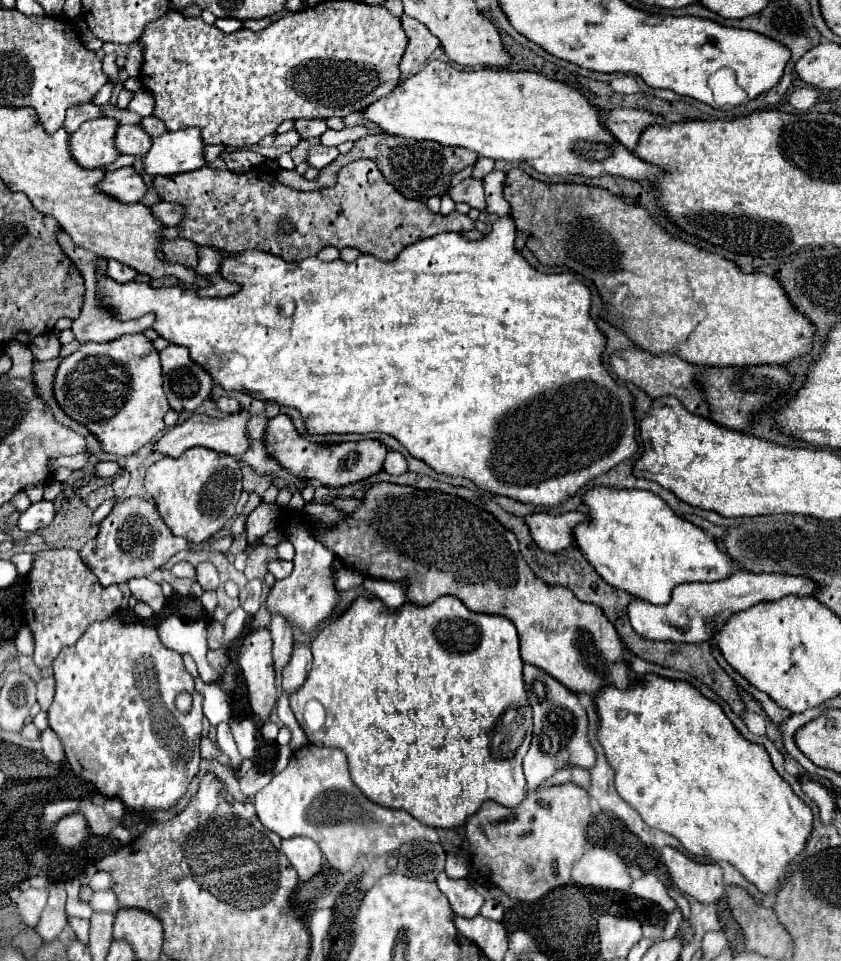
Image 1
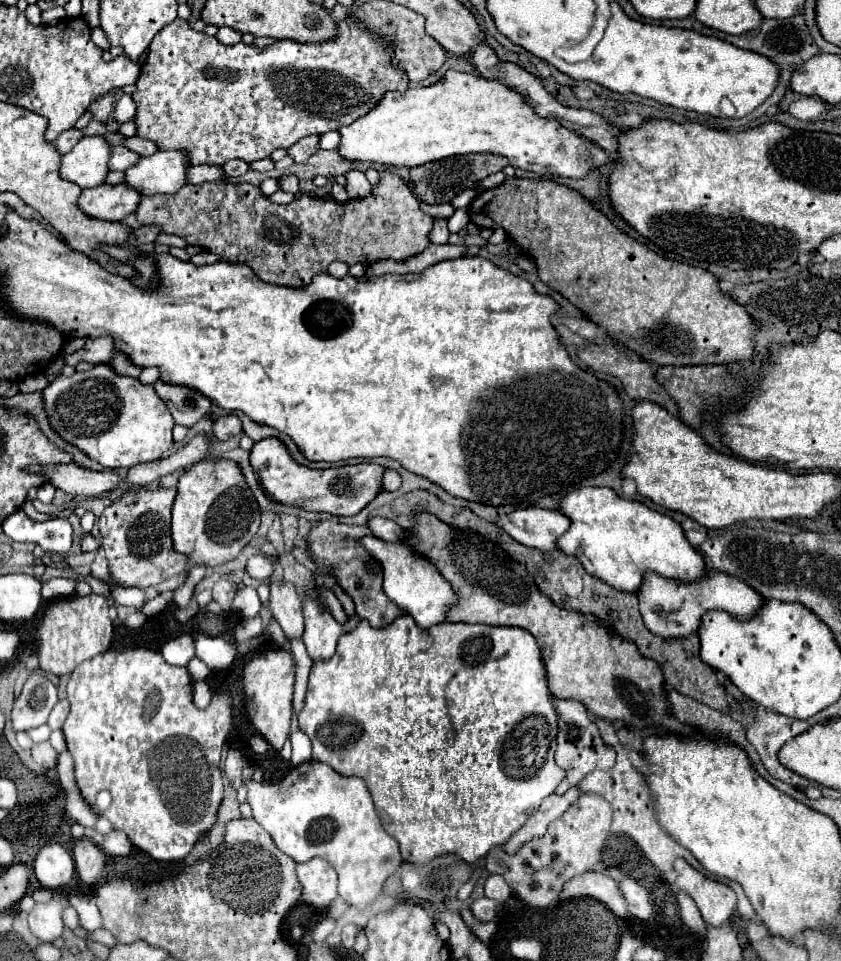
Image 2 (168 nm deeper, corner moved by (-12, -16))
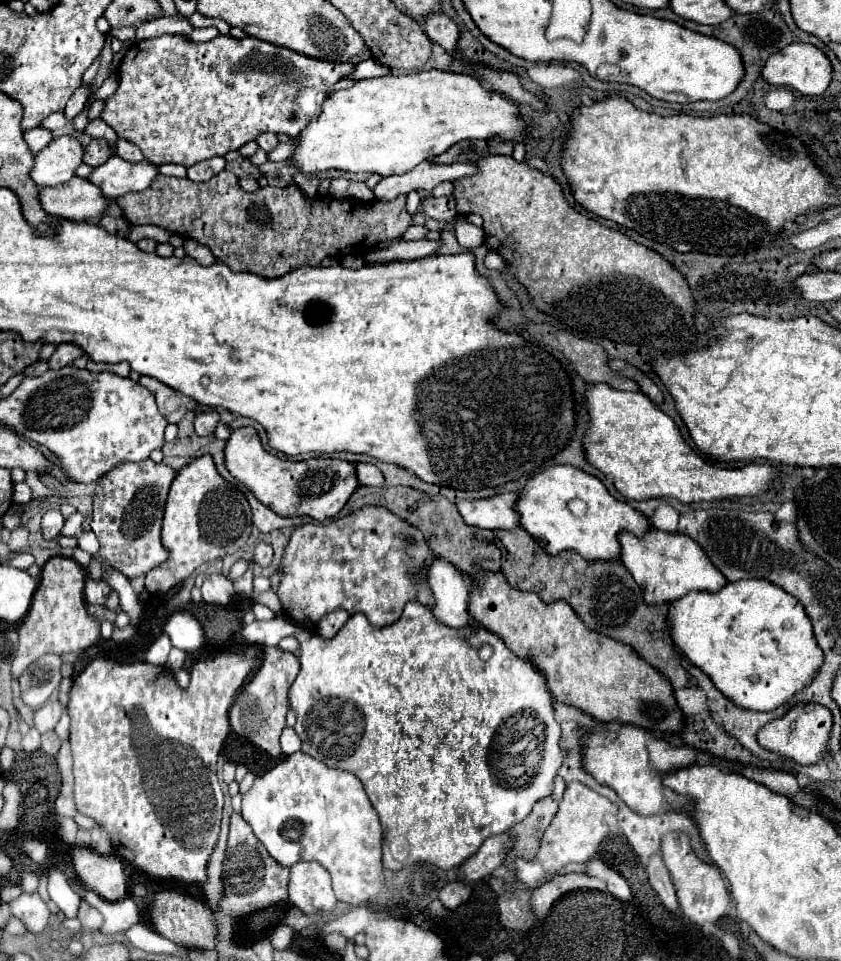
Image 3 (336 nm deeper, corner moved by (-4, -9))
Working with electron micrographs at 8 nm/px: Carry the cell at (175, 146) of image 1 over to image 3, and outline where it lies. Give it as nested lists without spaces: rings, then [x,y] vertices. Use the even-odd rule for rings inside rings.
[[[115,155],[107,163],[95,167],[87,179],[99,185],[105,197],[117,199],[125,193],[145,191],[147,187],[151,187],[157,175],[159,175],[159,167],[147,159],[139,163],[131,163]]]

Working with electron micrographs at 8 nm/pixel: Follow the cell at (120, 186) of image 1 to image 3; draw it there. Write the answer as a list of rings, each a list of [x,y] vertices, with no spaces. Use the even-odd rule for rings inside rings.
[[[73,177],[59,187],[41,189],[41,205],[47,213],[59,215],[71,221],[89,221],[101,217],[107,211],[107,199],[101,189],[83,177]]]

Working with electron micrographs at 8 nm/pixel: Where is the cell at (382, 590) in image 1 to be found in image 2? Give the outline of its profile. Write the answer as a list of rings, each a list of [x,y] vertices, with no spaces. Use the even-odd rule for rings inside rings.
[[[365,536],[365,538],[361,538],[361,544],[381,562],[383,590],[391,602],[399,604],[399,608],[403,608],[407,614],[411,614],[421,628],[431,628],[431,626],[447,620],[449,608],[453,608],[457,604],[457,594],[451,588],[451,584],[447,580],[443,580],[443,574],[429,560],[415,556],[415,552],[411,552],[411,548],[407,548],[407,544],[403,544],[403,540],[391,544],[391,542],[383,542],[375,536]]]

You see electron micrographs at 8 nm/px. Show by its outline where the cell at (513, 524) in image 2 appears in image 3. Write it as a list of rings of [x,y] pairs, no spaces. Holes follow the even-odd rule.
[[[501,493],[489,499],[461,501],[457,509],[467,525],[493,531],[515,531],[521,527],[519,513],[515,511],[517,499],[517,493]]]

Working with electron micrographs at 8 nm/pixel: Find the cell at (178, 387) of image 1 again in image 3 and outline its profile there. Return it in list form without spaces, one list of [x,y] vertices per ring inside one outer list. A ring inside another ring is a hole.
[[[141,375],[139,383],[141,383],[143,387],[147,387],[147,389],[151,389],[151,393],[153,393],[155,399],[157,399],[157,407],[159,407],[161,415],[163,415],[169,423],[179,423],[179,421],[185,417],[187,405],[189,405],[189,401],[191,401],[189,397],[185,397],[183,393],[179,393],[179,391],[163,385],[161,381],[155,381],[155,379],[147,377],[147,375]]]

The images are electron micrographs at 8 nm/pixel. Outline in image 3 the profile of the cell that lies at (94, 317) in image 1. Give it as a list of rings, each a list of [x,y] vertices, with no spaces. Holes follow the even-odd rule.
[[[63,343],[51,355],[49,365],[51,365],[51,369],[59,369],[59,367],[65,367],[65,365],[73,363],[77,357],[83,357],[83,355],[85,355],[85,351],[79,349],[79,345],[75,345],[75,343]]]

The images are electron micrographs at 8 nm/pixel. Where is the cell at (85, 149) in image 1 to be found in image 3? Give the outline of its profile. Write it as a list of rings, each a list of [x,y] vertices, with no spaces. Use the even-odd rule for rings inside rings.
[[[55,137],[43,151],[35,155],[31,177],[41,187],[53,187],[69,181],[83,163],[85,147],[75,137]]]

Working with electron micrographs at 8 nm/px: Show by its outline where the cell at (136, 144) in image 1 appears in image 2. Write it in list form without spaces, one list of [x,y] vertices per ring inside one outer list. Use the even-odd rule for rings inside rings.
[[[113,146],[111,148],[111,160],[109,160],[109,168],[117,170],[117,172],[125,172],[127,168],[131,168],[135,162],[139,160],[139,156],[131,150],[127,150],[125,146]]]

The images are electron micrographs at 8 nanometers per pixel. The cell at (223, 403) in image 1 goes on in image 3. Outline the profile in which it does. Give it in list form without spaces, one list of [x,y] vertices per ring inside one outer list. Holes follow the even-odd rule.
[[[205,411],[205,413],[197,415],[197,419],[195,419],[195,433],[201,435],[201,437],[213,435],[217,423],[219,423],[219,413],[215,413],[215,411]]]

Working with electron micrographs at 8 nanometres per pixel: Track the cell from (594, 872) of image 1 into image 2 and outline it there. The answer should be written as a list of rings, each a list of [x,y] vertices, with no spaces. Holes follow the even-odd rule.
[[[585,872],[581,876],[571,878],[565,884],[563,892],[559,894],[559,900],[581,898],[581,896],[591,896],[603,902],[605,906],[609,906],[609,910],[613,910],[621,918],[629,916],[627,904],[619,892],[619,886],[607,872]]]

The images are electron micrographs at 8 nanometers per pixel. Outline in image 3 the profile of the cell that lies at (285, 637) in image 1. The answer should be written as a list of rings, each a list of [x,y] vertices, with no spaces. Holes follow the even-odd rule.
[[[259,543],[259,545],[255,547],[255,557],[253,557],[253,561],[255,561],[257,565],[261,565],[261,567],[269,567],[271,561],[273,561],[273,549],[271,549],[271,545],[269,545],[269,543]]]

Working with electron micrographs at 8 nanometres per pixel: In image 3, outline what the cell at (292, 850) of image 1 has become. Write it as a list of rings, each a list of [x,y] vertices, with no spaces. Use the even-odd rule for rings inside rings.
[[[299,861],[291,867],[289,901],[303,913],[331,911],[337,903],[331,889],[331,877],[315,861]]]

